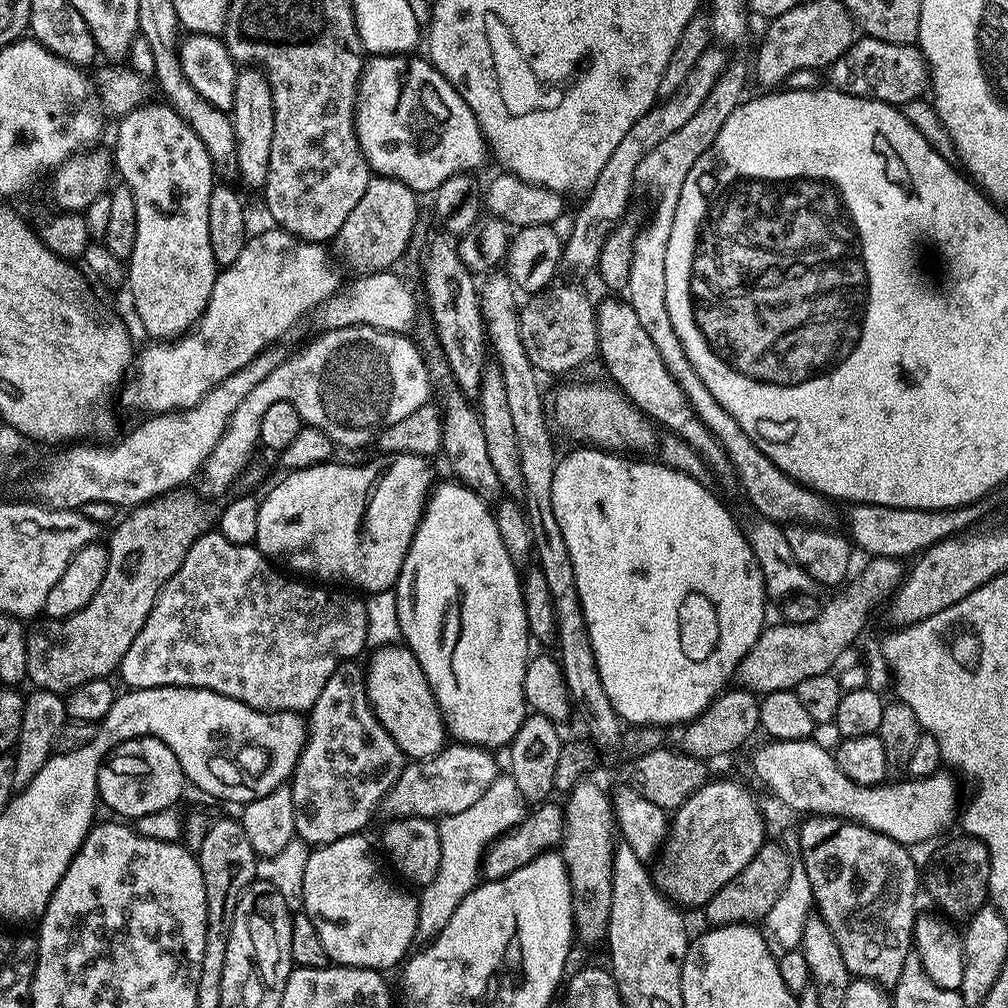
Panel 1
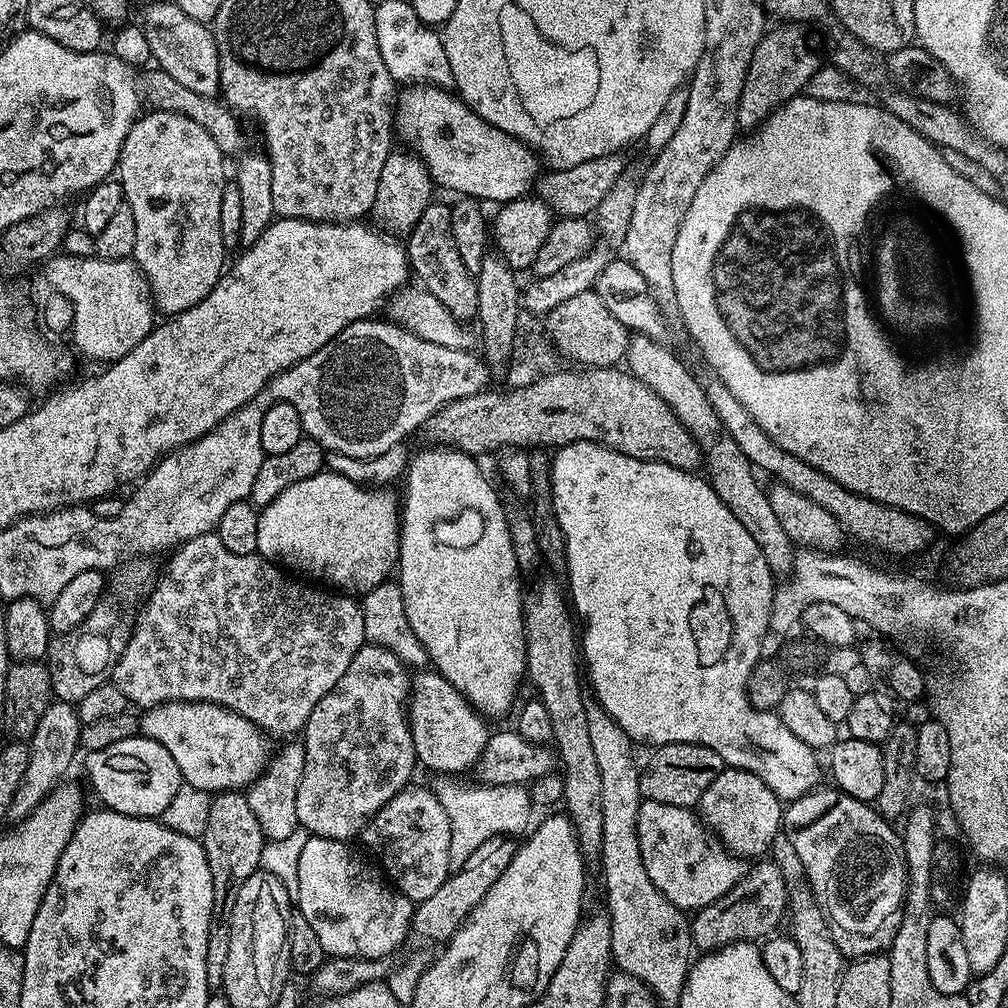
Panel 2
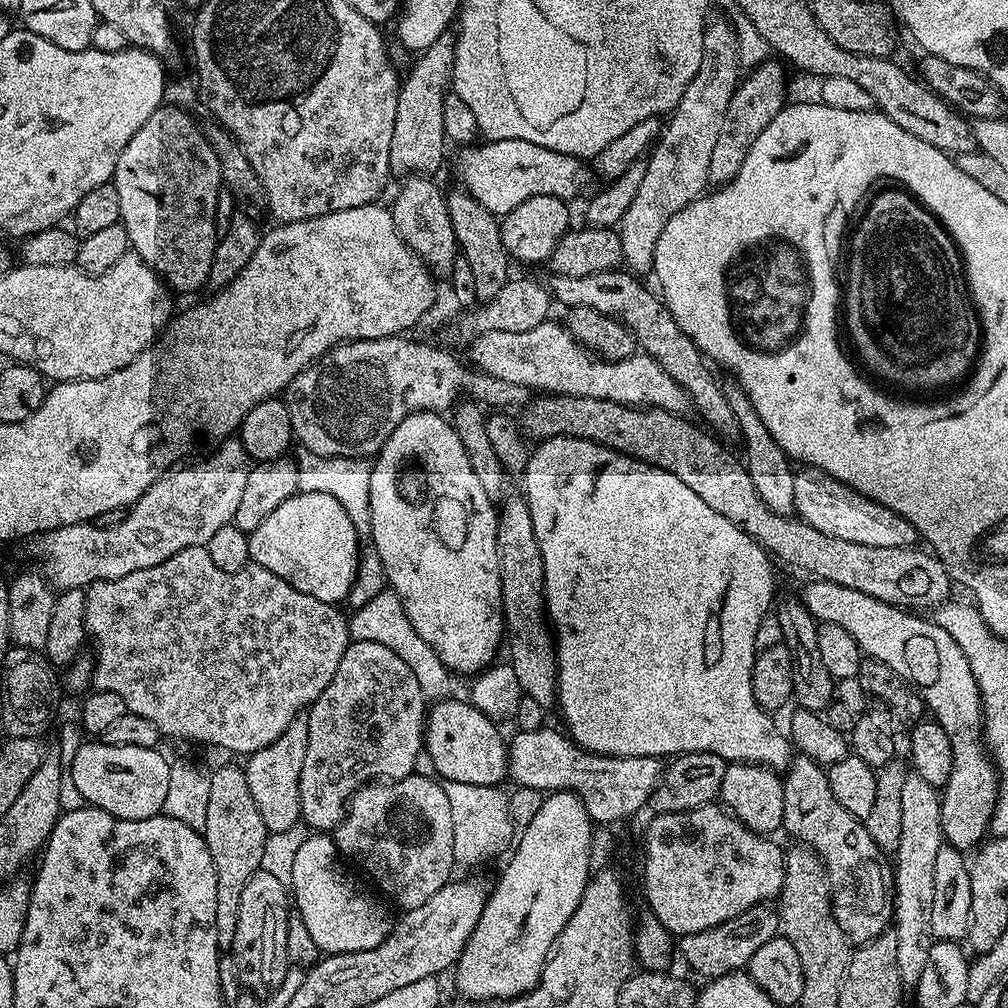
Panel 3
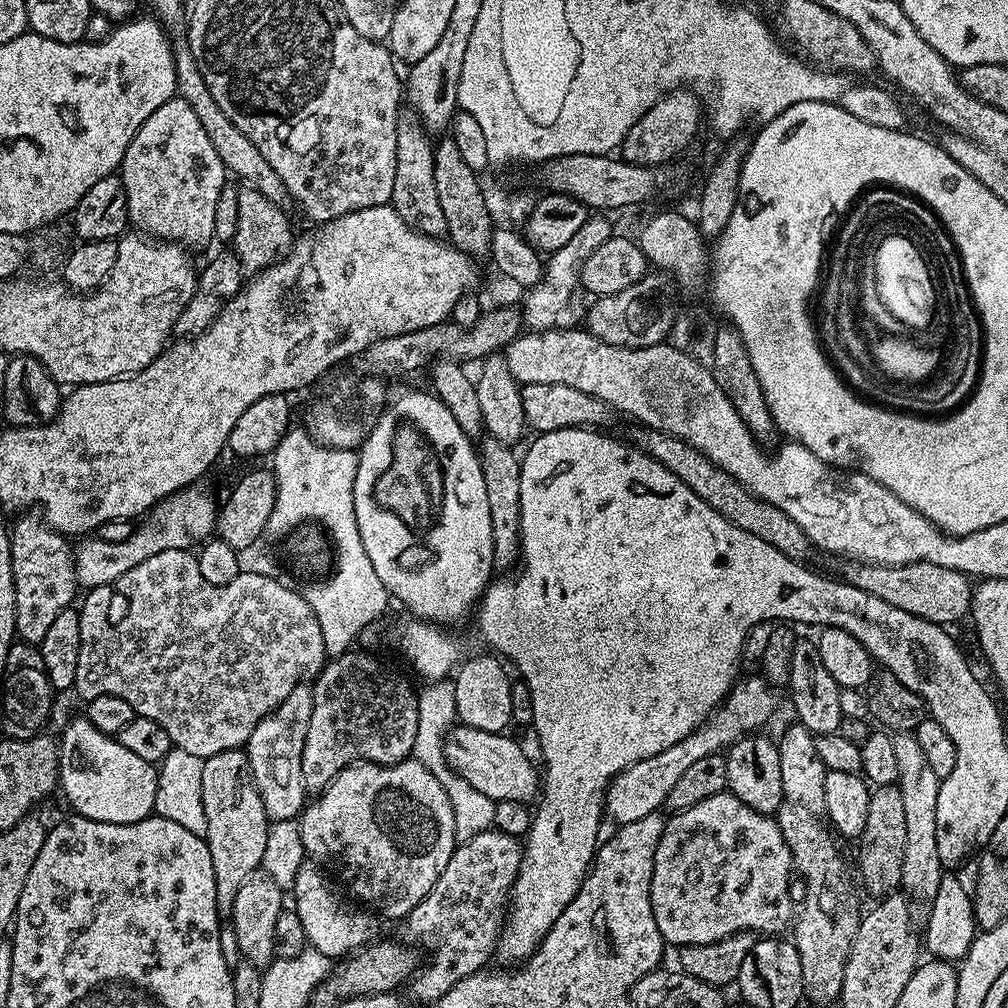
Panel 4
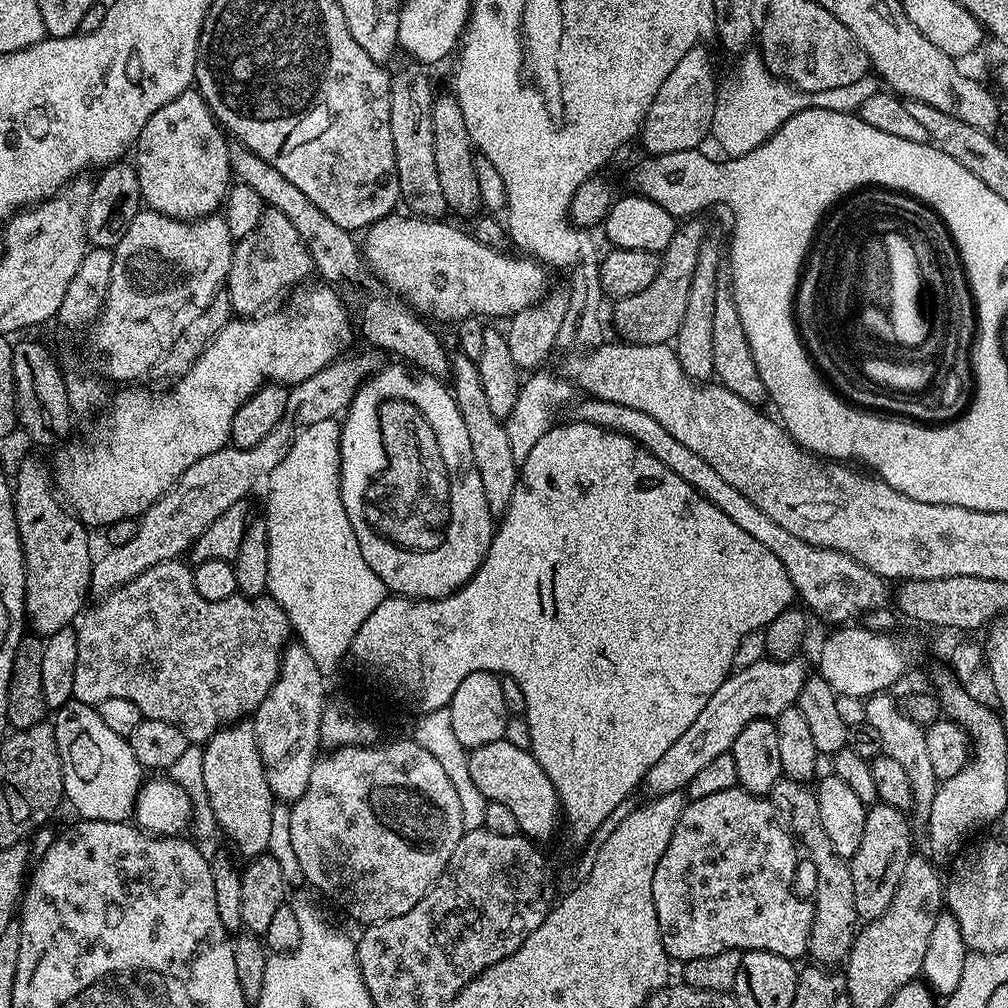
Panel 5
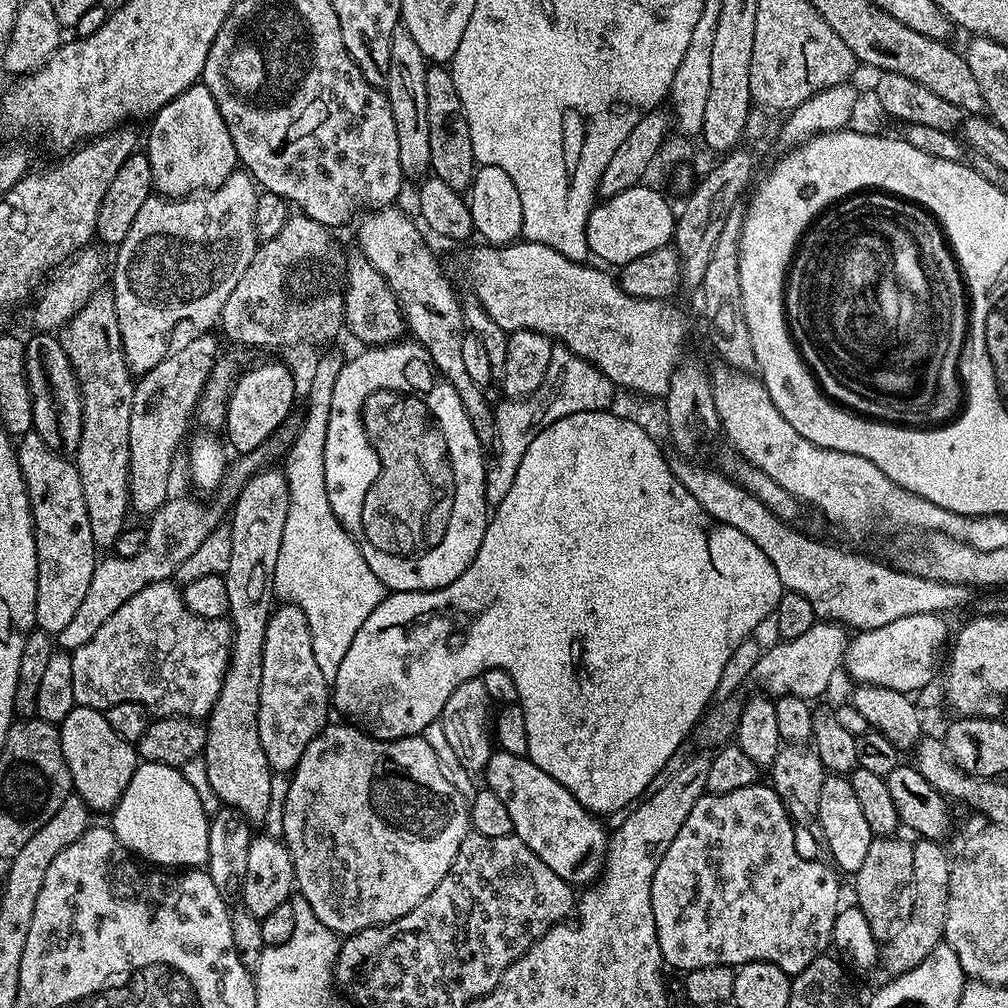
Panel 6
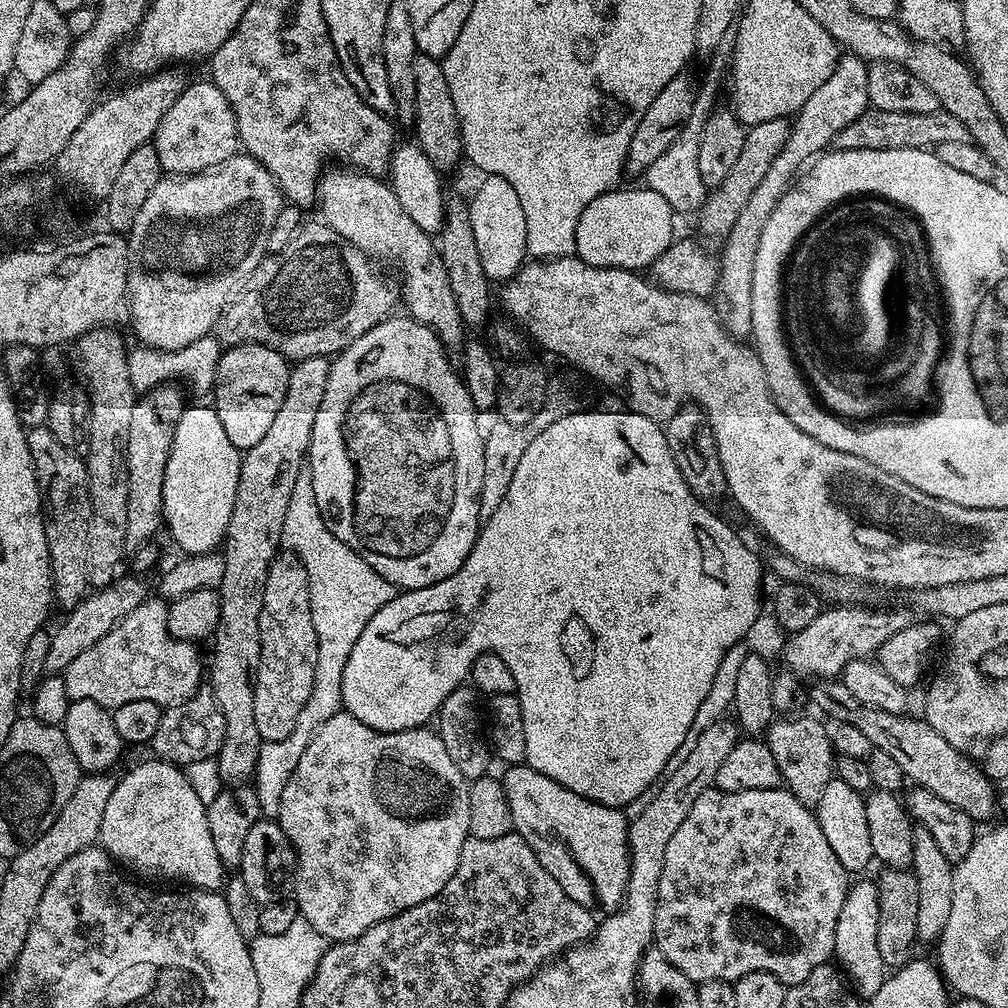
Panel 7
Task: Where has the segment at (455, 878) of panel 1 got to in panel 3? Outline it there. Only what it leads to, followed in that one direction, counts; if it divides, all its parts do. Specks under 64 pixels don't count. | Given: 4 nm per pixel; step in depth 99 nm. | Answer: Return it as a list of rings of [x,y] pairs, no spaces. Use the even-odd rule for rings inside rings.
[[[443,781],[454,821],[454,858],[456,864],[476,864],[487,856],[496,856],[514,840],[514,825],[508,809],[508,792],[500,786],[474,786],[466,782]]]

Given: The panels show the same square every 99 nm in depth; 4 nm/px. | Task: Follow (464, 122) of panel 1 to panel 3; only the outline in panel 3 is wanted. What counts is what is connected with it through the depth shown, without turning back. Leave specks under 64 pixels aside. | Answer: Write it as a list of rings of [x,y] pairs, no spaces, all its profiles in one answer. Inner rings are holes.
[[[488,140],[461,147],[457,152],[460,152],[456,156],[459,187],[482,202],[497,218],[539,196],[557,196],[559,200],[572,202],[594,180],[589,165],[581,157],[546,150],[546,146],[525,140]]]

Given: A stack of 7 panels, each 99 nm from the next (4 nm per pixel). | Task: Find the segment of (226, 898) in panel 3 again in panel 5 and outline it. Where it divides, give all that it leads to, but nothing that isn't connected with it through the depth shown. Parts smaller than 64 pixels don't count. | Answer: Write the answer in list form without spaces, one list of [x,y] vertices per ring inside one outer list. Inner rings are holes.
[[[245,718],[237,720],[227,728],[220,728],[203,745],[203,781],[205,782],[206,795],[210,800],[216,819],[216,827],[224,836],[244,855],[244,858],[263,856],[267,853],[270,842],[270,822],[274,822],[274,797],[270,786],[266,782],[266,770],[262,770],[262,758],[258,754],[256,732],[252,728],[252,720]]]

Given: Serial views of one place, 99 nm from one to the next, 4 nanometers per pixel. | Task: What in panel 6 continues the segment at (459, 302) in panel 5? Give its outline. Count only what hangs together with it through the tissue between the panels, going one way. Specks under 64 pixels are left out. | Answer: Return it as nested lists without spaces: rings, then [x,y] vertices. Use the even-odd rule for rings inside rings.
[[[521,239],[519,242],[513,242],[503,246],[479,246],[468,256],[468,280],[472,283],[471,295],[480,301],[487,314],[498,322],[498,325],[507,333],[516,331],[532,331],[540,332],[544,336],[548,336],[553,342],[559,342],[566,345],[574,354],[581,356],[586,362],[594,365],[603,375],[609,377],[617,389],[629,388],[632,392],[641,392],[644,396],[656,396],[662,398],[668,393],[670,386],[670,378],[674,374],[674,370],[679,366],[682,357],[685,355],[684,343],[688,340],[688,320],[684,317],[684,312],[680,308],[675,308],[672,302],[663,300],[643,300],[642,298],[634,298],[630,294],[626,294],[626,290],[622,290],[619,283],[605,270],[603,267],[591,268],[591,263],[571,260],[562,254],[558,254],[558,250],[554,250],[550,246],[542,246],[538,242],[530,242]]]

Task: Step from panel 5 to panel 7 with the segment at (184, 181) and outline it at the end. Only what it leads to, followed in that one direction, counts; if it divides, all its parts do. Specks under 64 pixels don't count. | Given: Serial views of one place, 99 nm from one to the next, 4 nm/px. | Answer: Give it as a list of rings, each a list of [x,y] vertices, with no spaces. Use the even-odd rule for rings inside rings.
[[[208,78],[198,81],[197,84],[189,83],[182,90],[182,94],[178,94],[174,106],[170,106],[166,114],[162,114],[162,122],[158,122],[154,143],[160,171],[173,176],[193,176],[196,172],[205,172],[207,168],[218,166],[237,155],[239,138],[236,119],[230,102],[226,102],[226,94],[222,94],[222,90],[218,90],[218,86]]]

